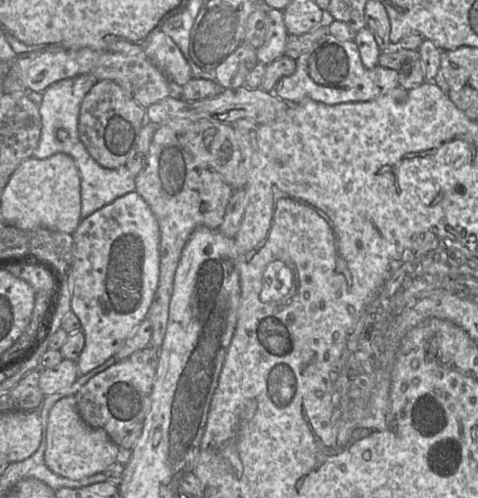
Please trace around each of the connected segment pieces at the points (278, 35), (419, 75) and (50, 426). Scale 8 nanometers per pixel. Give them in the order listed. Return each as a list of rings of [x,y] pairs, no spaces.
[[[268,8],[266,38],[262,46],[256,50],[258,62],[268,65],[284,56],[288,34],[283,11]]]
[[[418,50],[383,51],[379,55],[378,65],[395,70],[401,88],[413,89],[425,81]]]
[[[67,396],[58,400],[49,411],[45,429],[46,449],[44,462],[55,474],[72,480],[80,480],[96,473],[103,473],[108,466],[117,462],[120,447],[113,442],[102,428],[89,426],[80,416],[74,396]]]

